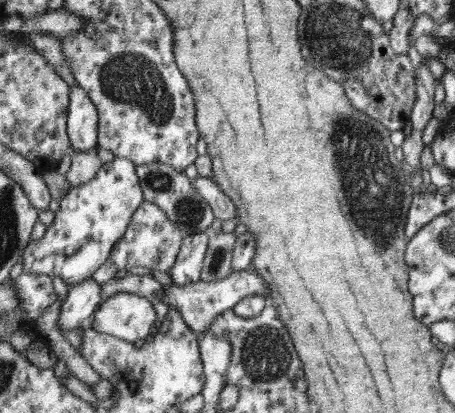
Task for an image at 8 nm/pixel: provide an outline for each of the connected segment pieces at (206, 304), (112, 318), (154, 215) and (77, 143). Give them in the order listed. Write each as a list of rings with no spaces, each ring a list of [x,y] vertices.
[[[248,266],[246,270],[238,270],[238,272],[232,271],[230,276],[212,282],[200,281],[188,285],[172,285],[167,288],[162,288],[162,297],[159,299],[168,306],[174,306],[176,310],[180,310],[180,314],[183,315],[184,322],[188,324],[195,334],[202,336],[208,328],[212,325],[212,321],[224,311],[233,309],[236,303],[240,302],[244,297],[252,294],[259,294],[266,298],[268,302],[272,300],[270,298],[270,284],[264,280],[264,276],[258,276],[256,268]]]
[[[118,292],[99,304],[90,327],[128,342],[139,343],[152,331],[155,310],[144,297]]]
[[[144,200],[143,205],[135,210],[131,217],[130,228],[123,238],[111,250],[110,262],[118,270],[170,272],[178,260],[180,249],[183,246],[182,231],[174,224],[160,207]]]
[[[79,84],[71,86],[70,116],[67,118],[67,134],[75,152],[99,147],[99,111]]]

